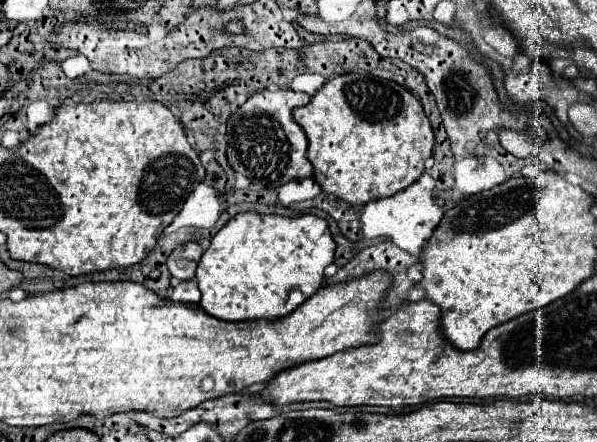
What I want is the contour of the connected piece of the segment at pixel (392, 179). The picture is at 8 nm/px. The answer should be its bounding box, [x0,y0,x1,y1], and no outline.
[293,72,435,206]

